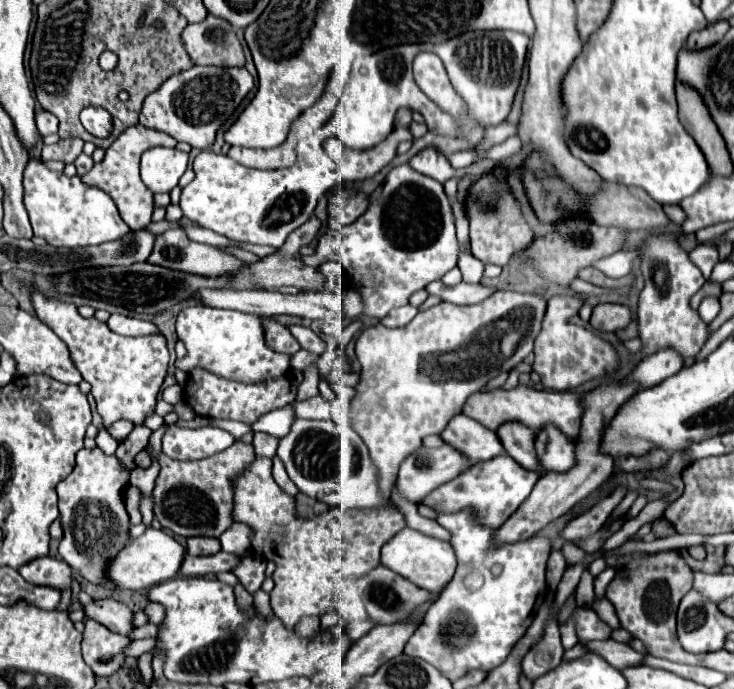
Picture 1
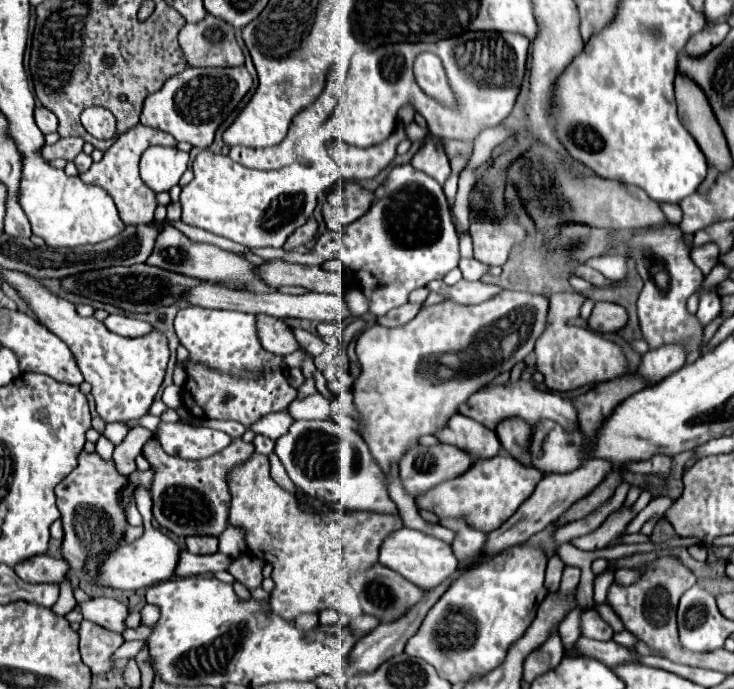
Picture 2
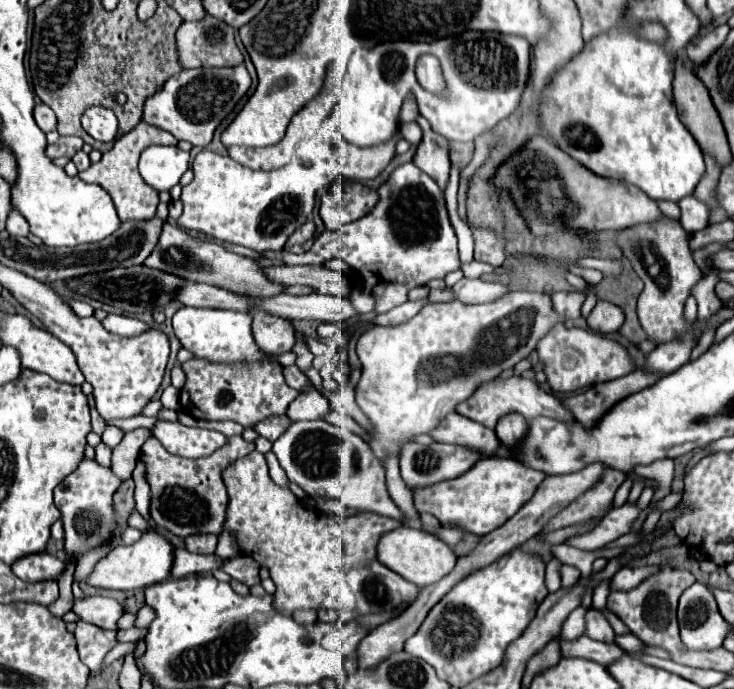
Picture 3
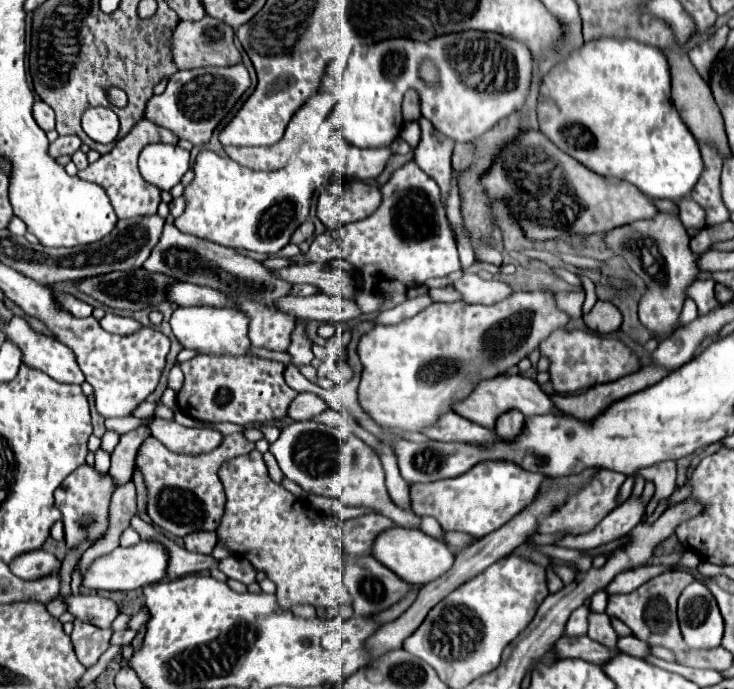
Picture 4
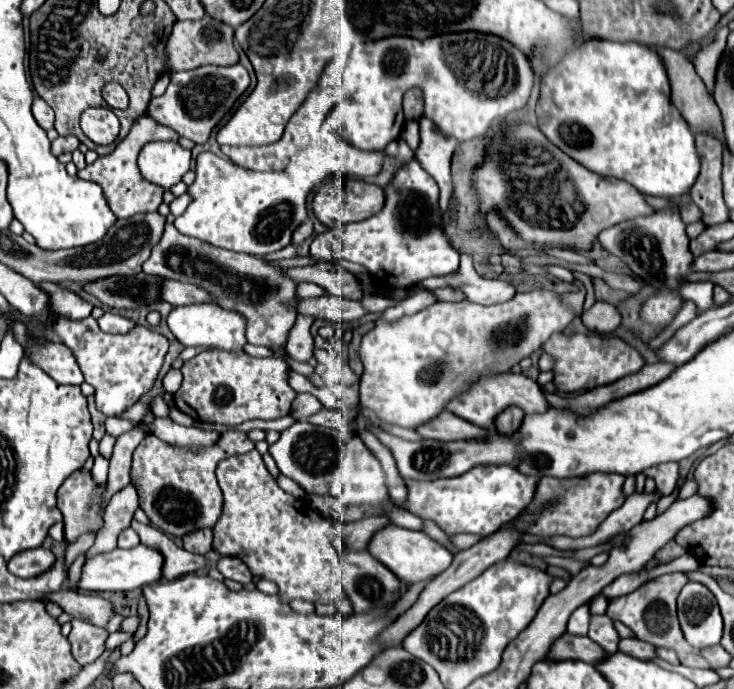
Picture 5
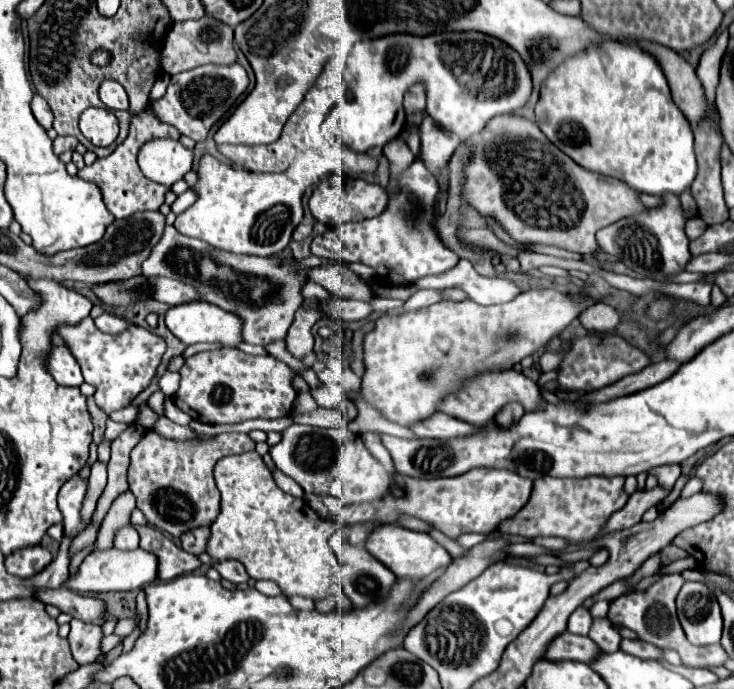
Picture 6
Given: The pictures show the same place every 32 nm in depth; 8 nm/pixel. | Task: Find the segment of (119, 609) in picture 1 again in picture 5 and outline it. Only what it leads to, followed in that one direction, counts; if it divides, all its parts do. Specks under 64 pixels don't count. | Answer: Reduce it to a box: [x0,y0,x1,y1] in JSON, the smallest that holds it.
[48,590,114,628]

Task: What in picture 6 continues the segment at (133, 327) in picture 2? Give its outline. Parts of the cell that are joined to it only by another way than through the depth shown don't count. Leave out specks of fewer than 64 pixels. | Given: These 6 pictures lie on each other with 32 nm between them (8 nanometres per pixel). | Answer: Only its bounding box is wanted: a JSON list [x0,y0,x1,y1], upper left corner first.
[94,312,130,334]

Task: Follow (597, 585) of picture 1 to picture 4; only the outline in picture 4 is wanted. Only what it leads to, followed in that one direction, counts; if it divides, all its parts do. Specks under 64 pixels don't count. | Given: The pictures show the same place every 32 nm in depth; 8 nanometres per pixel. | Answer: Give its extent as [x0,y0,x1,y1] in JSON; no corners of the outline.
[590,588,608,612]

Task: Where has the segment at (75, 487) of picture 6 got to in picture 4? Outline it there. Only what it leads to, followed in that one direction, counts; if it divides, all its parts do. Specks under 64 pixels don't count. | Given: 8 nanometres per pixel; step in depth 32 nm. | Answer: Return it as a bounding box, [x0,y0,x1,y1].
[54,462,116,550]

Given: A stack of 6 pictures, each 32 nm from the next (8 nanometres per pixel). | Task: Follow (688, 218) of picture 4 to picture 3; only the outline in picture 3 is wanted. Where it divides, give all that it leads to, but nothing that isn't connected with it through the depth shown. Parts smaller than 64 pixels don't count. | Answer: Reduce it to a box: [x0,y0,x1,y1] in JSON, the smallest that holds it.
[678,195,709,234]

